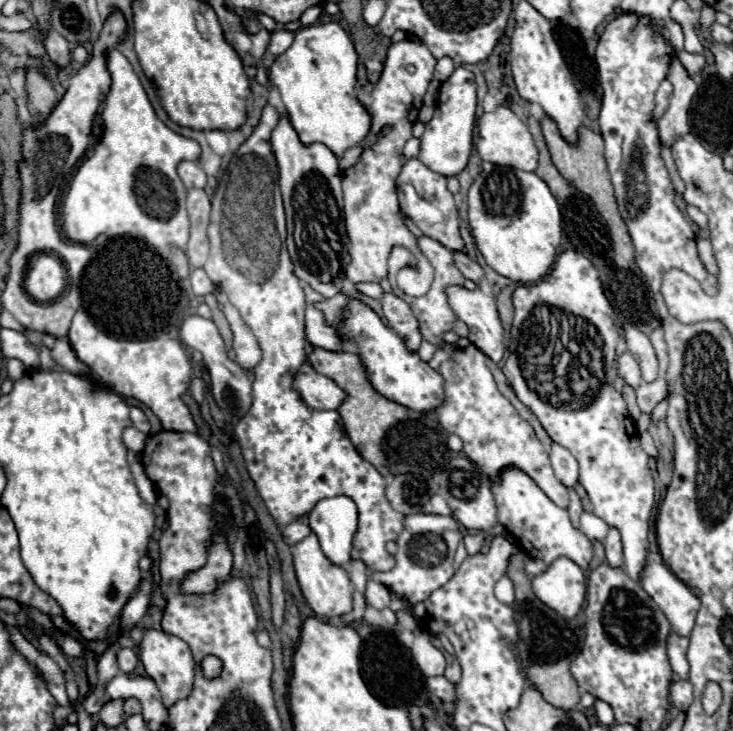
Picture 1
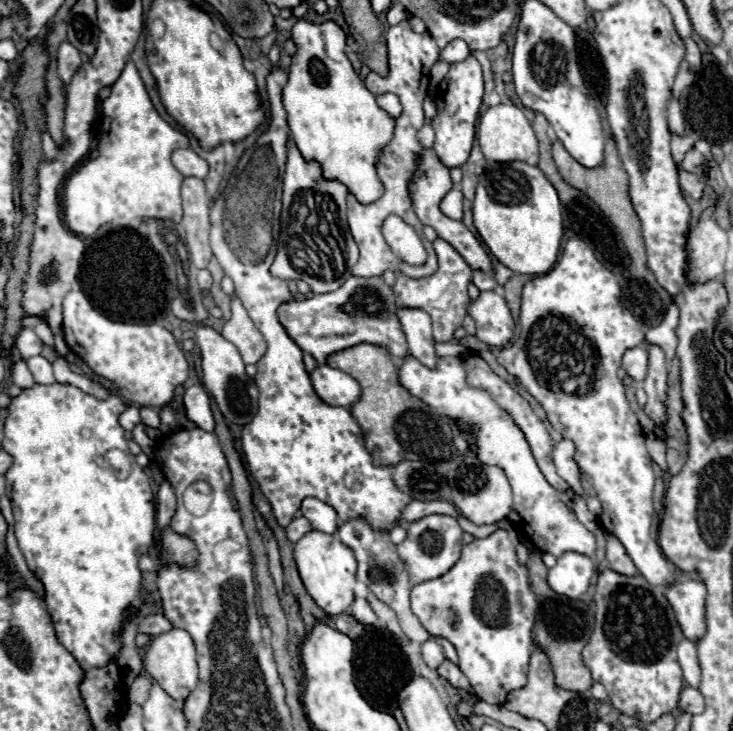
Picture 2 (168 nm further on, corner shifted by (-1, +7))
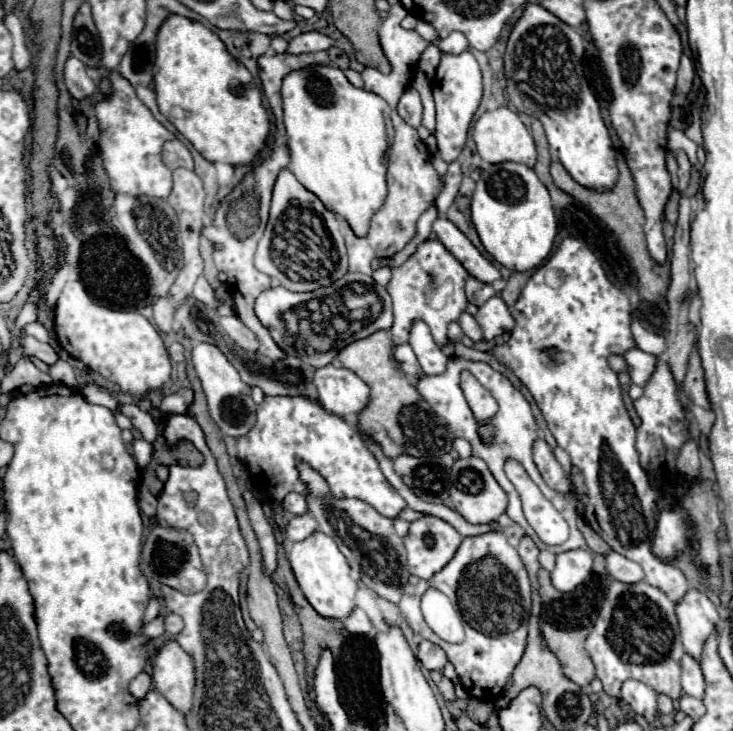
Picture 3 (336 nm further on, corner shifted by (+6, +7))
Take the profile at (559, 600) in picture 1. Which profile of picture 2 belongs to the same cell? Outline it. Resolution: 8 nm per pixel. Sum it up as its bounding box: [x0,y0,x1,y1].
[548,553,594,597]

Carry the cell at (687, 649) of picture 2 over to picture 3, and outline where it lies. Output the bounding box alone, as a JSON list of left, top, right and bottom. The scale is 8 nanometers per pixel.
[681,655,705,699]

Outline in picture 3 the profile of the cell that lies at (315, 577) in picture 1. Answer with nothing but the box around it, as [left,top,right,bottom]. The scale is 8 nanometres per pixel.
[287,531,362,624]

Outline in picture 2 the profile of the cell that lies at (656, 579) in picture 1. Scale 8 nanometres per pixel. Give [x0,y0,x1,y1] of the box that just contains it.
[666,577,706,641]

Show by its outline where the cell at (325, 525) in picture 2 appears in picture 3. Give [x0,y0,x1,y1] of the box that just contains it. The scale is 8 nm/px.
[283,493,309,515]

